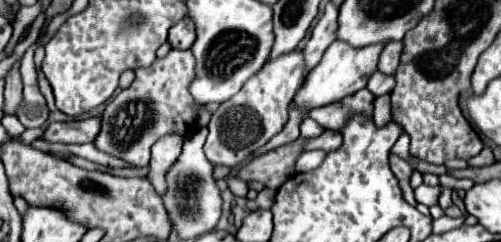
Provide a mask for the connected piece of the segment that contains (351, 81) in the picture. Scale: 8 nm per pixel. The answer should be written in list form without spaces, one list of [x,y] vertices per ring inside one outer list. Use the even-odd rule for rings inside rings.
[[[334,41],[322,61],[308,73],[304,85],[298,89],[296,97],[294,97],[294,105],[296,109],[316,109],[316,107],[324,107],[324,105],[330,105],[330,103],[336,103],[360,89],[366,87],[368,83],[368,77],[376,71],[376,65],[378,65],[378,55],[382,51],[384,45],[368,45],[368,47],[360,47],[360,49],[354,49],[350,47],[348,43],[342,43],[342,41]]]

